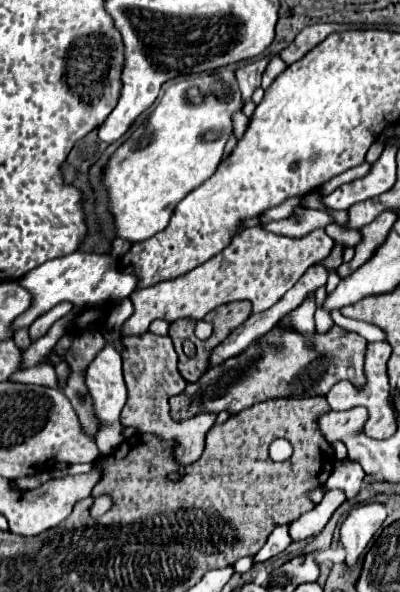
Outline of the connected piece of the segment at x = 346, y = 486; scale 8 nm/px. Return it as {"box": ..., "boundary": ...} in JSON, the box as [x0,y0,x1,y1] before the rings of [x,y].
{"box":[326,462,364,500],"boundary":[[[346,462],[334,468],[334,472],[326,480],[326,488],[342,490],[346,494],[346,500],[352,500],[360,492],[364,476],[364,470],[356,462]]]}

